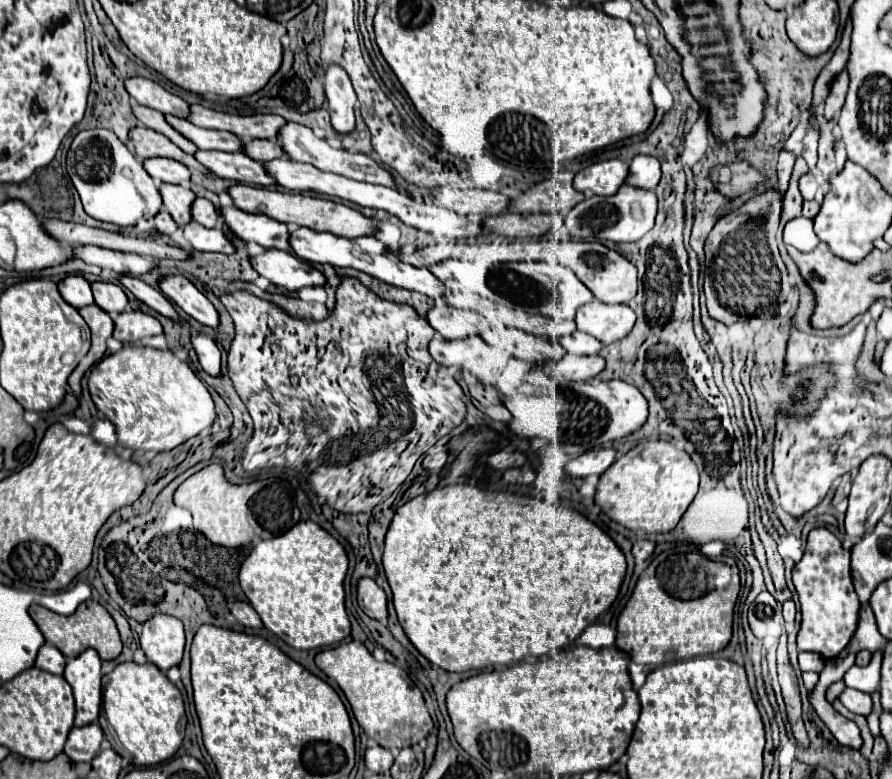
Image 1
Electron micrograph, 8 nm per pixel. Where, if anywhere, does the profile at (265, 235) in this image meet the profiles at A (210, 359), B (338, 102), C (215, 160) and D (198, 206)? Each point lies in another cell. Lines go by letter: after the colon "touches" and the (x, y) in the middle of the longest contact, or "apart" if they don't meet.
A: apart
B: apart
C: apart
D: touches (218, 215)

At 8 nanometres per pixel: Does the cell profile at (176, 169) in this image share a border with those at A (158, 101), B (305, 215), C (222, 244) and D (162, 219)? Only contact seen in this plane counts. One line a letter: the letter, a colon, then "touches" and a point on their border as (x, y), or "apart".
A: apart
B: apart
C: apart
D: apart

